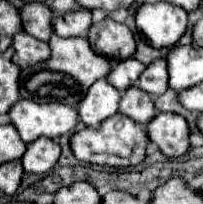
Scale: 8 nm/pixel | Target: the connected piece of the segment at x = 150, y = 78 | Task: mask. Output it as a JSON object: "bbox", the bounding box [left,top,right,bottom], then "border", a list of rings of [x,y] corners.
{"bbox":[138,58,168,96],"border":[[[158,58],[152,64],[146,66],[146,70],[142,72],[138,86],[152,94],[152,96],[160,96],[168,90],[168,68],[166,68],[166,60]]]}

